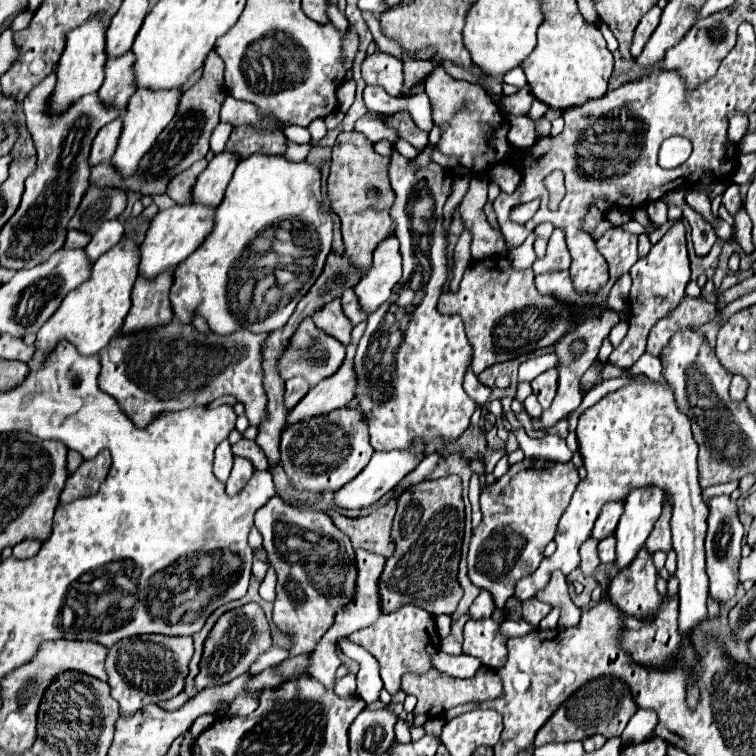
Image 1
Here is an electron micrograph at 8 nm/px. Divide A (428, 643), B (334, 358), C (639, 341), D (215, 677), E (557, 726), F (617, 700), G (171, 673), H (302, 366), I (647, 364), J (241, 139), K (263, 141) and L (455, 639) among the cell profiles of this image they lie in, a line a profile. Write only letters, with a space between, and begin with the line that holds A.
A
B H
C
D
E F
G
I
J K
L

